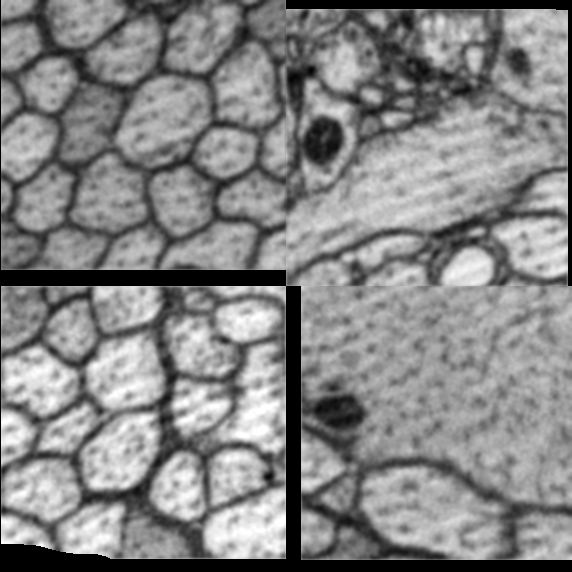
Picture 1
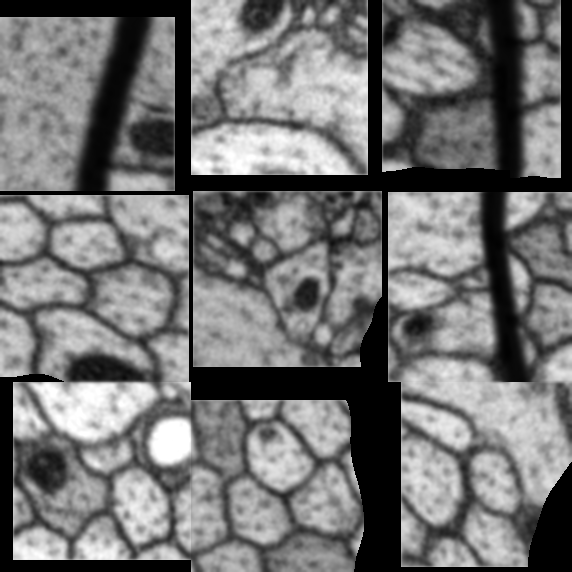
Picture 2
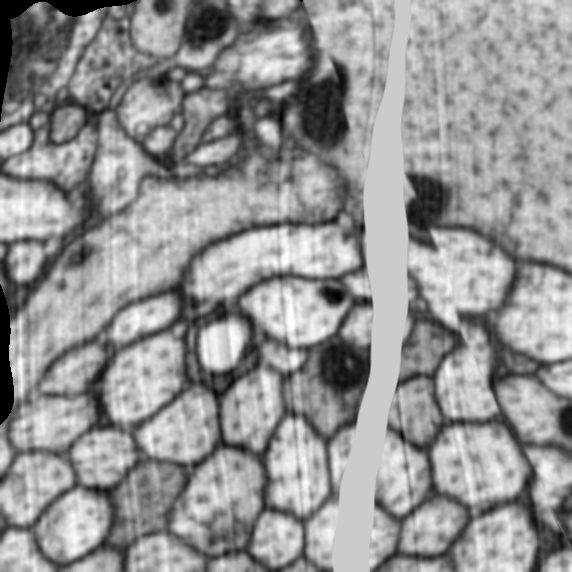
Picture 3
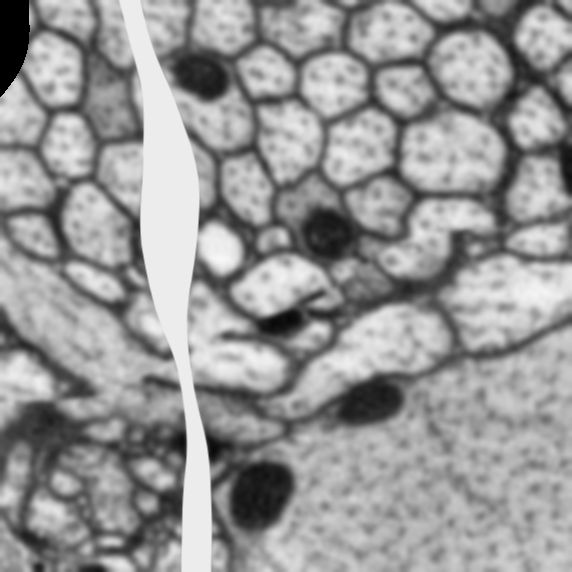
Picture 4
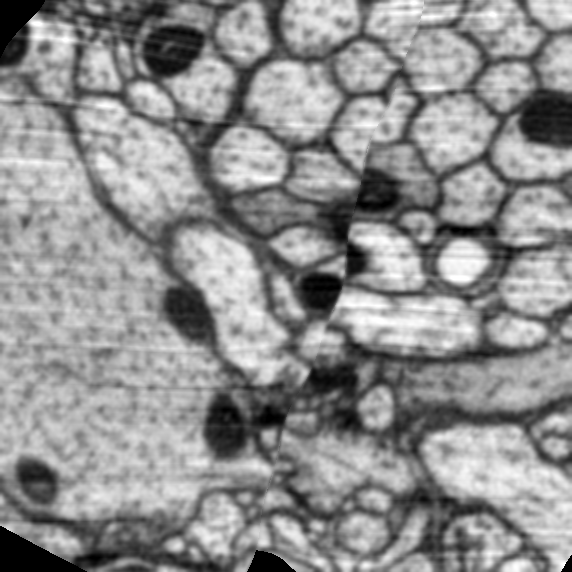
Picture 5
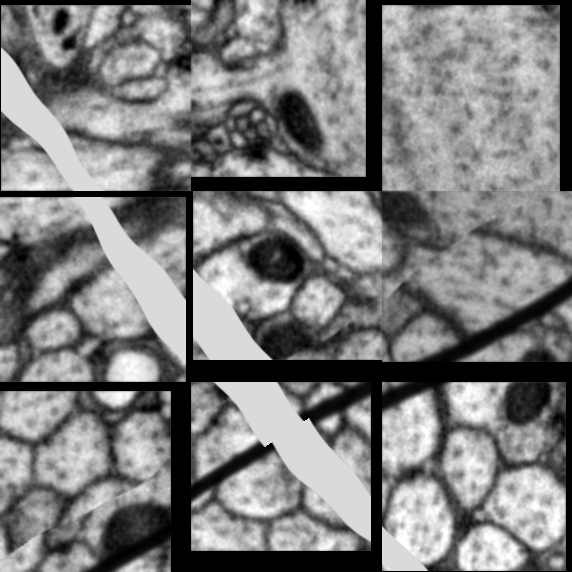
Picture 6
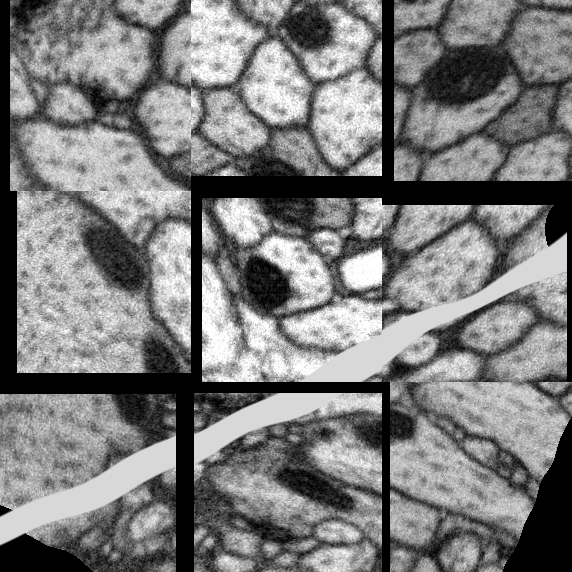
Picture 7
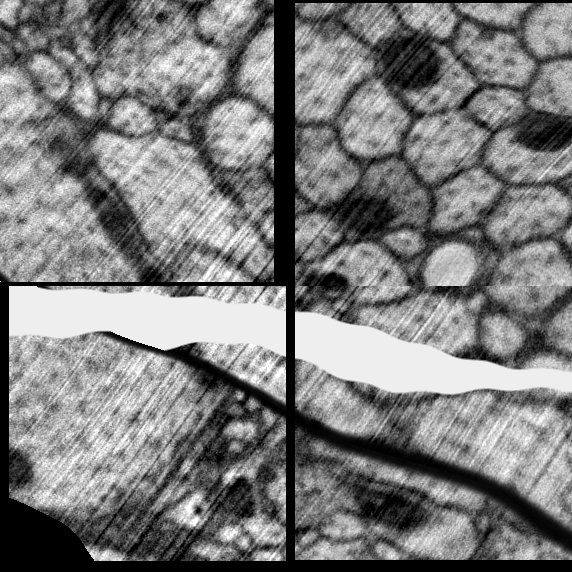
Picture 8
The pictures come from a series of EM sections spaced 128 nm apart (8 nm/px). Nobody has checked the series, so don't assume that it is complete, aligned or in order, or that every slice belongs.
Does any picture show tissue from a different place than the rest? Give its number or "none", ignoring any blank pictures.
none

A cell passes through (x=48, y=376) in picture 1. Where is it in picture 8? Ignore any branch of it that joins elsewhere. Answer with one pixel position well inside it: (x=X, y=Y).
(x=374, y=122)

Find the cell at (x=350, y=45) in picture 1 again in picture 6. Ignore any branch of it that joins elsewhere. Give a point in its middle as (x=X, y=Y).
(x=135, y=60)

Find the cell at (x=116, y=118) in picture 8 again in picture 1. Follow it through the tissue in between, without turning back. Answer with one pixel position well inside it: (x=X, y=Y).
(x=248, y=321)

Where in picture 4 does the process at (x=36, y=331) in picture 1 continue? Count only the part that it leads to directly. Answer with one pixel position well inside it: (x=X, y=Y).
(x=314, y=213)

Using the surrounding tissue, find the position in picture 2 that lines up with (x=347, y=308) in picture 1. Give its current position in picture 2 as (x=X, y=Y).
(x=170, y=34)

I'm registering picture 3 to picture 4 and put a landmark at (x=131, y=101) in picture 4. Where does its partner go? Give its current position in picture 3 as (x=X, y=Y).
(x=161, y=508)

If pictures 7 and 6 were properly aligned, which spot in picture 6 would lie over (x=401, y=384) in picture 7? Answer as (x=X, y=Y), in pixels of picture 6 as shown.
(x=64, y=272)

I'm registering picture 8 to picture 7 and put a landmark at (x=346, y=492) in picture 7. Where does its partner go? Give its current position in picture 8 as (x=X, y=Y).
(x=368, y=484)

